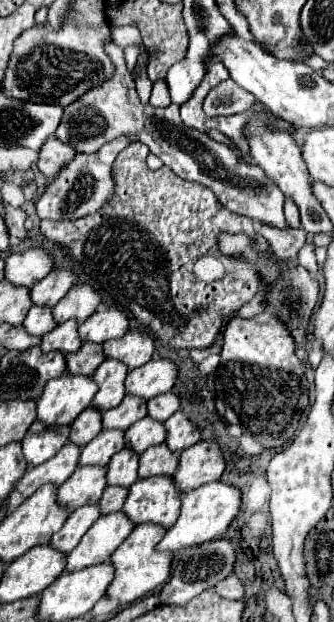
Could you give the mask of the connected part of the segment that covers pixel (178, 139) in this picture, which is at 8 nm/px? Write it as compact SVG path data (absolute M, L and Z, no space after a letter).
M107 40L105 52L115 66L115 74L103 84L89 88L81 98L63 108L63 118L55 132L59 140L67 142L75 150L93 154L93 150L99 150L103 144L119 136L129 136L131 140L147 144L149 150L177 176L209 186L227 210L281 230L289 228L283 216L283 192L265 174L265 170L239 162L227 144L209 138L205 132L183 126L177 104L169 104L165 108L141 104L133 76L125 64L123 50L113 40Z

